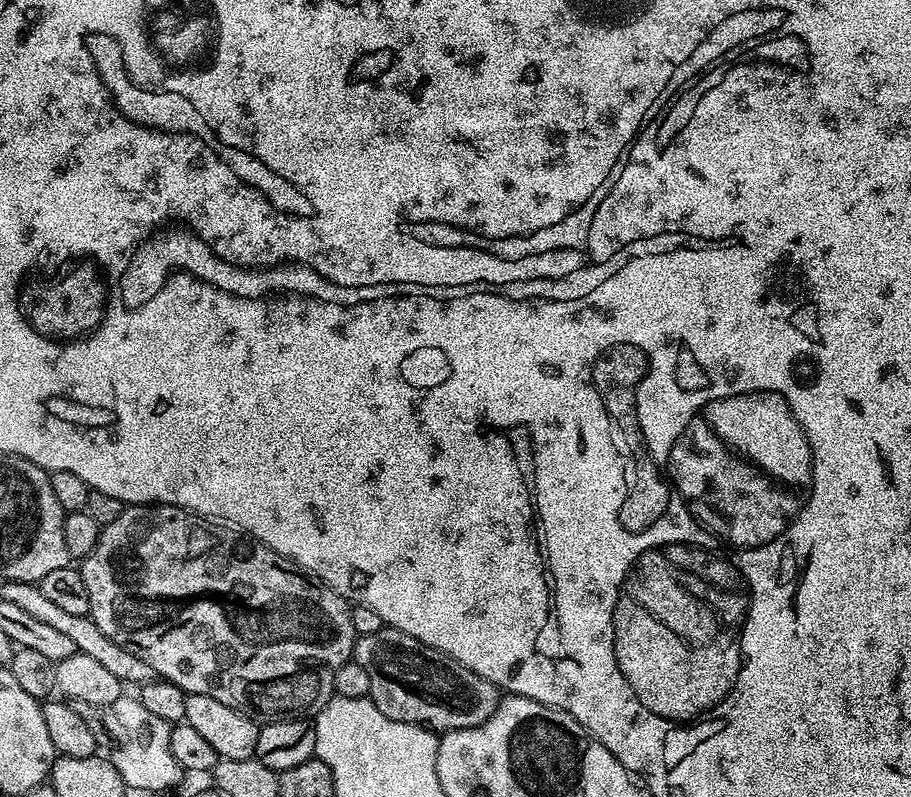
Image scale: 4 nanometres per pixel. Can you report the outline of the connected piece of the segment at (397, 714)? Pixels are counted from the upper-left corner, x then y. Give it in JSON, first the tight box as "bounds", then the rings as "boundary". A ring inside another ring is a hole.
{"bounds":[352,626,502,734],"boundary":[[[385,626],[374,634],[357,636],[352,655],[370,678],[368,696],[372,704],[386,718],[419,724],[437,734],[466,730],[486,722],[502,699],[501,689],[495,684],[397,628]]]}

